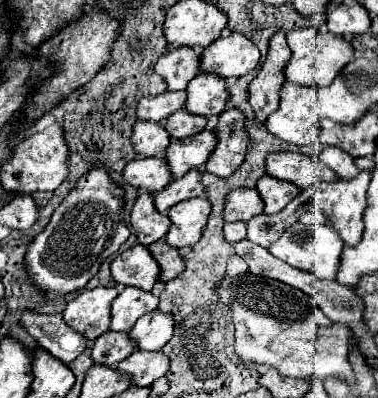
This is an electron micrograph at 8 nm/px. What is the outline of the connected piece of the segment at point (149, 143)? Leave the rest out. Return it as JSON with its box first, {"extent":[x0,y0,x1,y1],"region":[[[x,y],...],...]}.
{"extent":[133,121,171,157],"region":[[[137,121],[133,127],[133,145],[139,157],[161,157],[169,147],[171,137],[161,123]]]}

